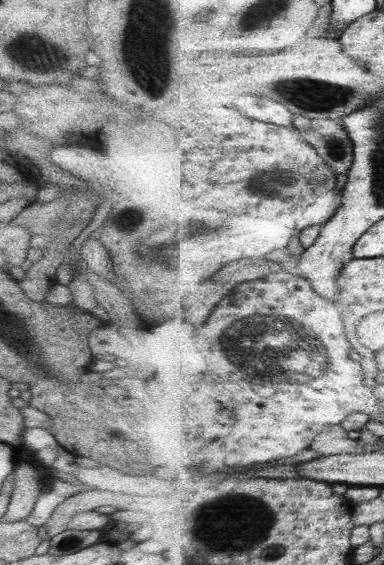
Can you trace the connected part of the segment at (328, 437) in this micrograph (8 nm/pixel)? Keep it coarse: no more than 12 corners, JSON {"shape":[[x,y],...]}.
{"shape":[[338,425],[322,431],[313,447],[329,455],[366,452]]}

